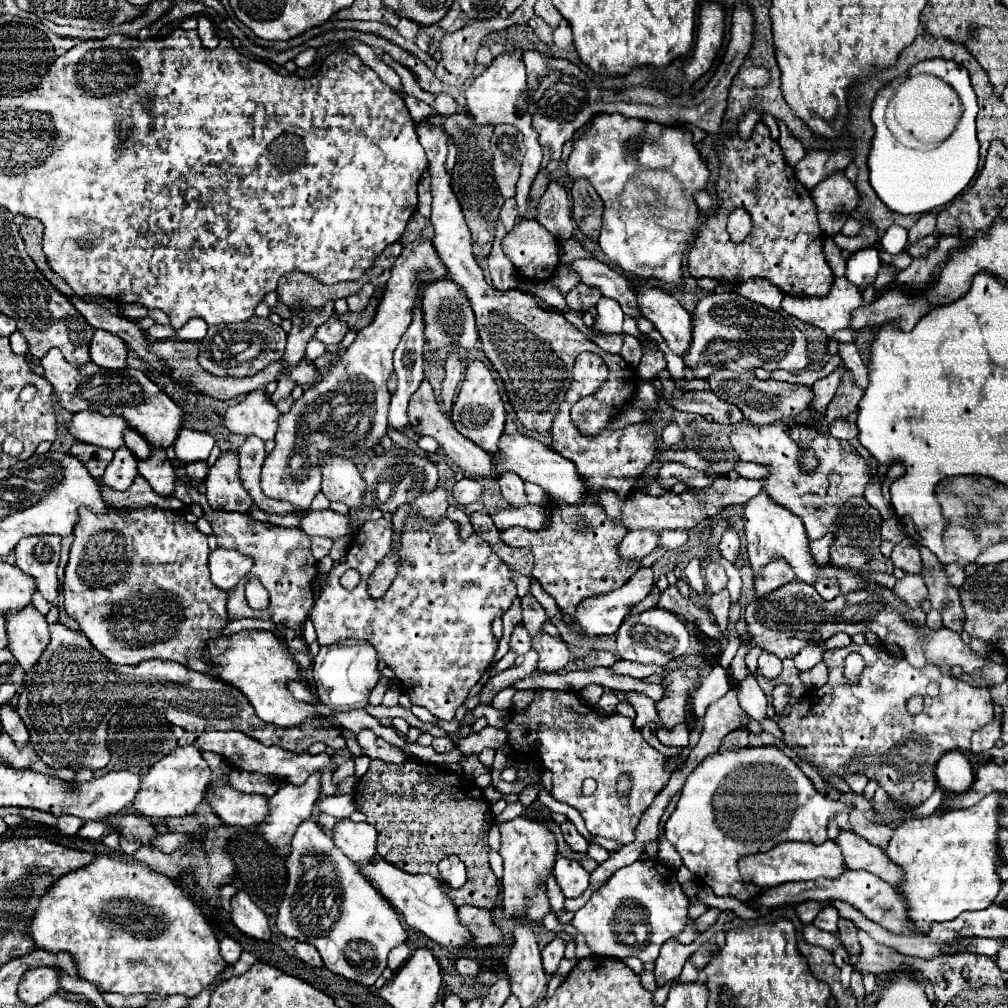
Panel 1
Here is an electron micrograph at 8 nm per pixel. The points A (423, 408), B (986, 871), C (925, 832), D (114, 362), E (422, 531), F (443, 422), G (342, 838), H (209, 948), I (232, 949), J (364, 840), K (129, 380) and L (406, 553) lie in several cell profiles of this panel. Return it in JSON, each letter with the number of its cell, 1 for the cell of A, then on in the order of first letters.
{"A":1,"B":2,"C":2,"D":3,"E":4,"F":1,"G":5,"H":6,"I":7,"J":5,"K":8,"L":4}

